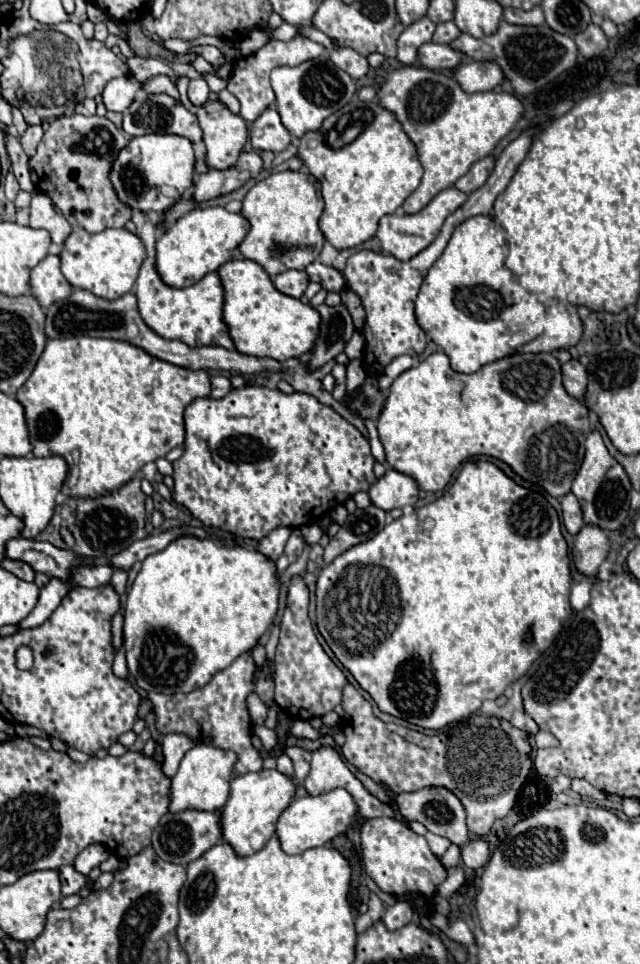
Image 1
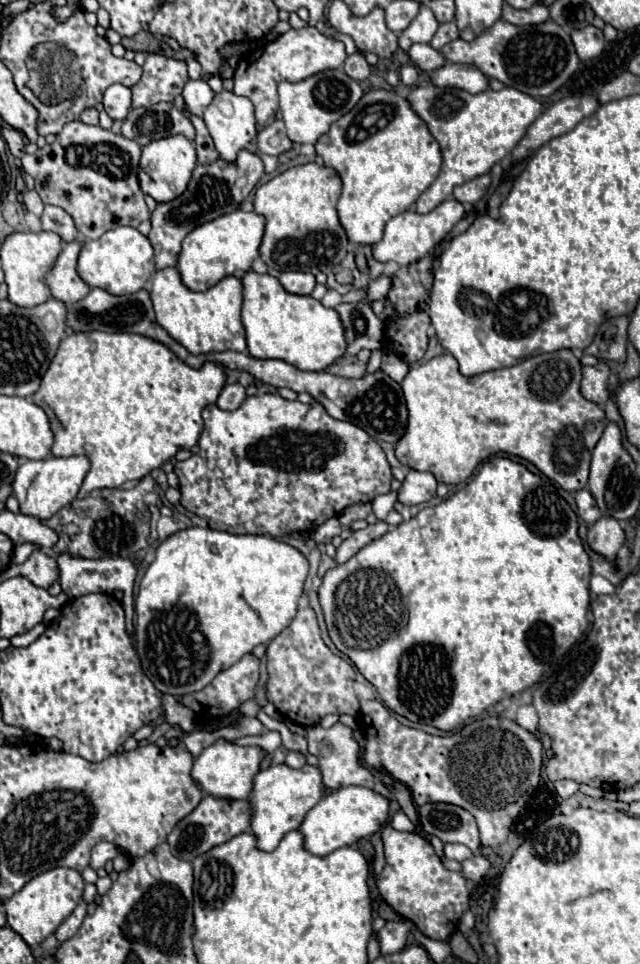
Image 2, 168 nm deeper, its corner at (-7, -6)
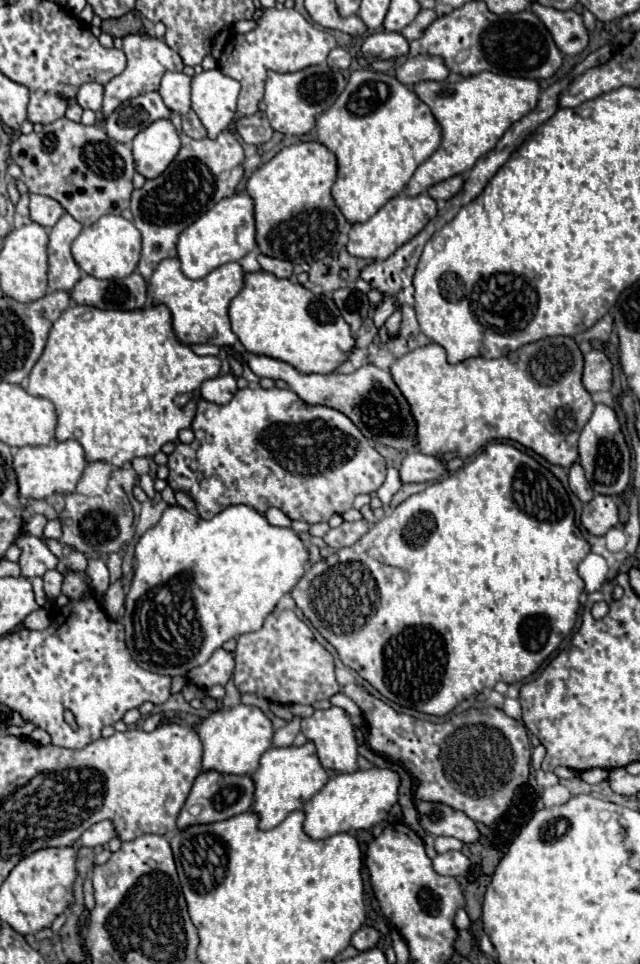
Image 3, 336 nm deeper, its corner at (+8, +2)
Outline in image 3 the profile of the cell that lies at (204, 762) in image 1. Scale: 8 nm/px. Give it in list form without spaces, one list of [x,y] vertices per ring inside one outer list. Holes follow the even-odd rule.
[[[238,704],[228,710],[212,712],[208,718],[202,720],[198,726],[198,736],[204,746],[202,752],[202,768],[216,770],[220,774],[236,774],[236,776],[252,776],[258,768],[260,756],[270,748],[272,744],[272,722],[270,718],[256,706]]]

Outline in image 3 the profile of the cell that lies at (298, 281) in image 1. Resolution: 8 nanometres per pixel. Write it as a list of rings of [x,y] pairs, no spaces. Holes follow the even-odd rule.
[[[258,256],[258,262],[262,266],[262,270],[274,274],[276,278],[290,278],[294,266],[288,260],[278,260],[278,258],[270,258],[270,256]]]

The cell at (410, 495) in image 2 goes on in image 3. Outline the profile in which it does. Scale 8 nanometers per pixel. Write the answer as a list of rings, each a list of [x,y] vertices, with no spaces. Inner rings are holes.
[[[412,450],[406,454],[400,466],[400,480],[404,484],[420,484],[420,482],[434,482],[444,476],[444,464],[434,458]]]

